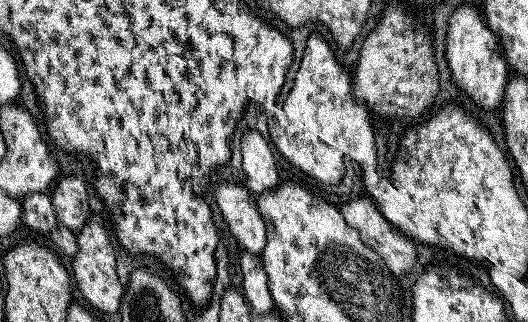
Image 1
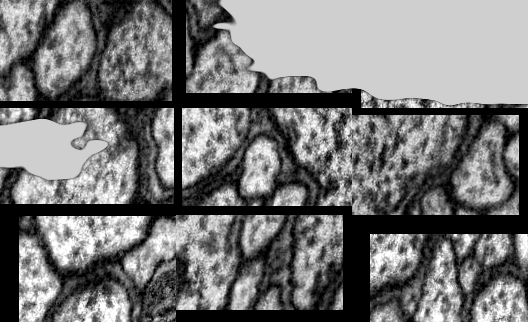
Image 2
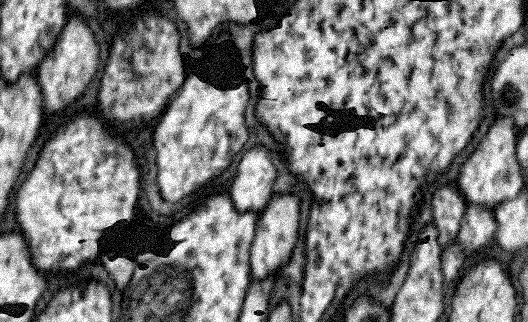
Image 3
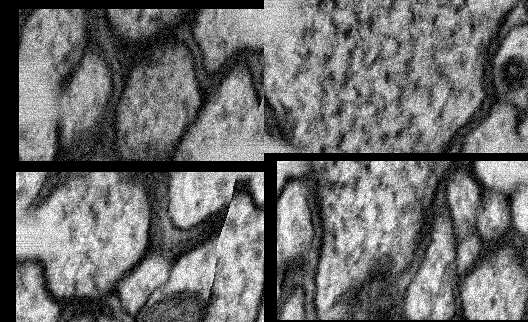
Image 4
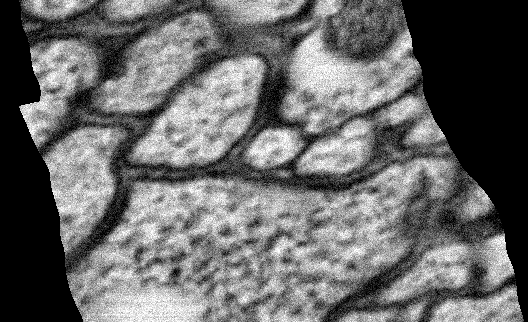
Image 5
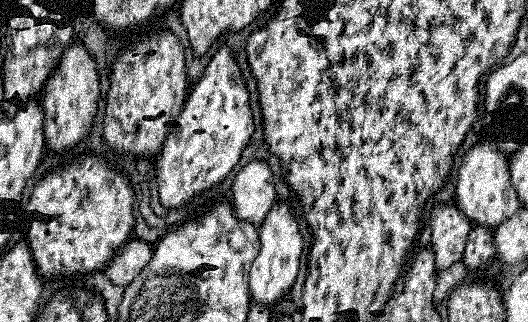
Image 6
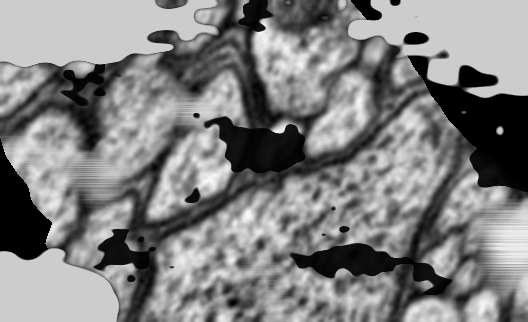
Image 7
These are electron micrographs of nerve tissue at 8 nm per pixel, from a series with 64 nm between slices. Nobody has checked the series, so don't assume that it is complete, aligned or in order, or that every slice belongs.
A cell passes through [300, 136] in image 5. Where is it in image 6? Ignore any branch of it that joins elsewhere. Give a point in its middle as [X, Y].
[254, 186]

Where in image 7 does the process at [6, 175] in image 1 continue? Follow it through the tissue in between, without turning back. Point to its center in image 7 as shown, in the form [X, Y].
[428, 321]

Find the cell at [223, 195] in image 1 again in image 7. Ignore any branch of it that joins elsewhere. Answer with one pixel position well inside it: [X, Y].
[354, 105]

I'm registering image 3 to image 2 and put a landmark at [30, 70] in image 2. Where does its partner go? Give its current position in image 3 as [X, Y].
[34, 77]

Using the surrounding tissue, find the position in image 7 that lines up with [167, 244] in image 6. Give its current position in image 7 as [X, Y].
[256, 43]

